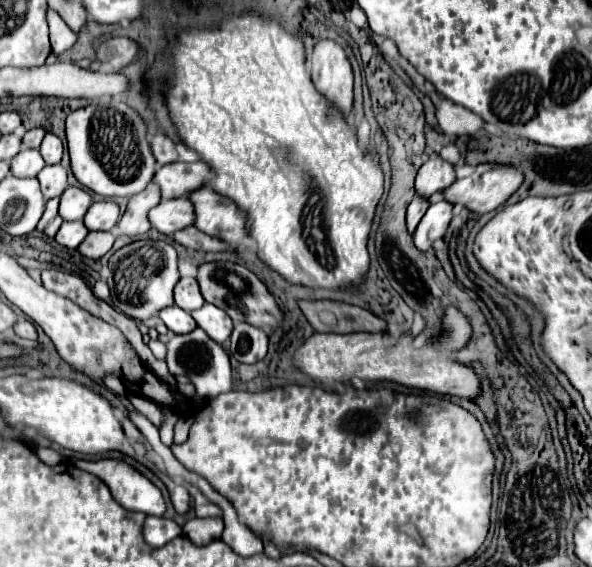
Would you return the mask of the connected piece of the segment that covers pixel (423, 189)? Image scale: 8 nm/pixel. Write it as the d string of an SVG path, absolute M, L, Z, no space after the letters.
M431 156L417 174L415 180L415 190L423 198L429 198L435 192L445 190L455 182L455 168L453 164L445 162L441 156Z

